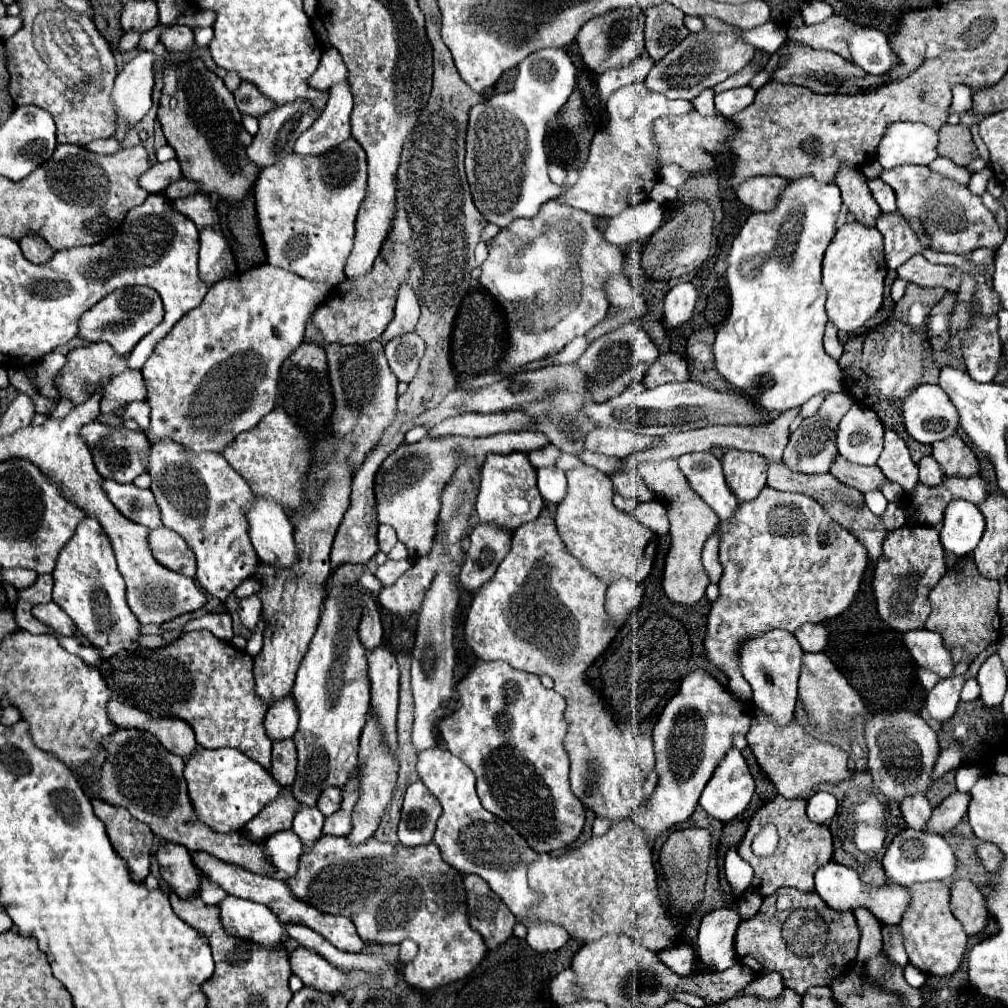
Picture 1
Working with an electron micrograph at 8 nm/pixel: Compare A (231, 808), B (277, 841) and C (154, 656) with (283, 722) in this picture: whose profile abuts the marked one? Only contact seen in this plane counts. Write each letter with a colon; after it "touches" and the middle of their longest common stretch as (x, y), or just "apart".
A: apart
B: apart
C: touches (264, 727)

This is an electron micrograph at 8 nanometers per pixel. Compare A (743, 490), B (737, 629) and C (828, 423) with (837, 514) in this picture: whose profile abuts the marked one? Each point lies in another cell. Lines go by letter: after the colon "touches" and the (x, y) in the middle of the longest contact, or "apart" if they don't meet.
A: touches (766, 471)
B: touches (828, 515)
C: touches (802, 471)

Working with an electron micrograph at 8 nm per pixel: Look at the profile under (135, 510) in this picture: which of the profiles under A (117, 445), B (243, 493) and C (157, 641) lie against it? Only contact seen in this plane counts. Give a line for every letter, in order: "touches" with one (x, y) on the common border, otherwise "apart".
A: touches (117, 480)
B: touches (157, 505)
C: apart

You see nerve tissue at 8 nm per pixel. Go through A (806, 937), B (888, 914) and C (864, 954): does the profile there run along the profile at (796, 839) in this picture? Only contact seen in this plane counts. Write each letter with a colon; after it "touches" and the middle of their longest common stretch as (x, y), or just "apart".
A: touches (790, 887)
B: touches (816, 870)
C: apart

